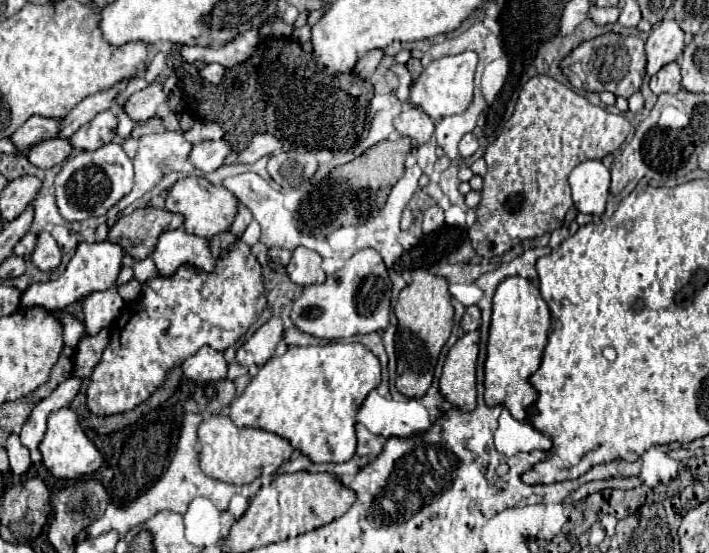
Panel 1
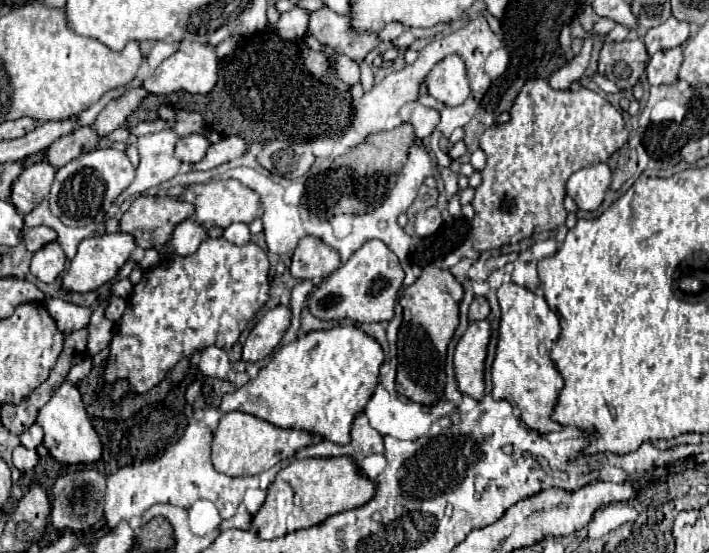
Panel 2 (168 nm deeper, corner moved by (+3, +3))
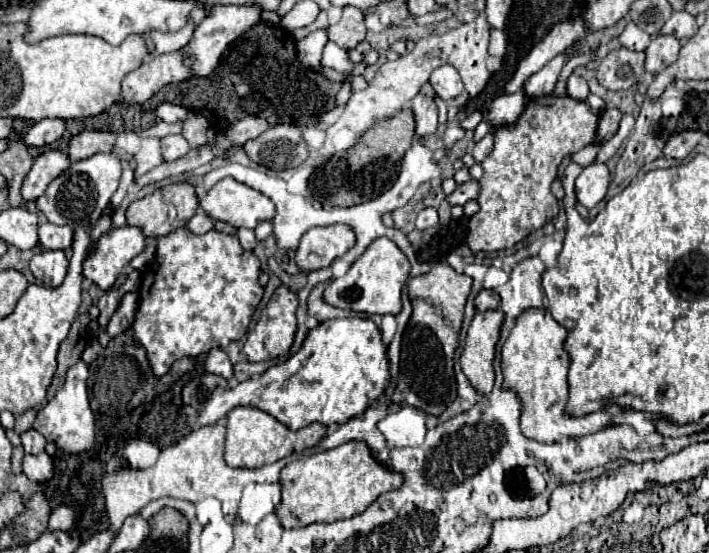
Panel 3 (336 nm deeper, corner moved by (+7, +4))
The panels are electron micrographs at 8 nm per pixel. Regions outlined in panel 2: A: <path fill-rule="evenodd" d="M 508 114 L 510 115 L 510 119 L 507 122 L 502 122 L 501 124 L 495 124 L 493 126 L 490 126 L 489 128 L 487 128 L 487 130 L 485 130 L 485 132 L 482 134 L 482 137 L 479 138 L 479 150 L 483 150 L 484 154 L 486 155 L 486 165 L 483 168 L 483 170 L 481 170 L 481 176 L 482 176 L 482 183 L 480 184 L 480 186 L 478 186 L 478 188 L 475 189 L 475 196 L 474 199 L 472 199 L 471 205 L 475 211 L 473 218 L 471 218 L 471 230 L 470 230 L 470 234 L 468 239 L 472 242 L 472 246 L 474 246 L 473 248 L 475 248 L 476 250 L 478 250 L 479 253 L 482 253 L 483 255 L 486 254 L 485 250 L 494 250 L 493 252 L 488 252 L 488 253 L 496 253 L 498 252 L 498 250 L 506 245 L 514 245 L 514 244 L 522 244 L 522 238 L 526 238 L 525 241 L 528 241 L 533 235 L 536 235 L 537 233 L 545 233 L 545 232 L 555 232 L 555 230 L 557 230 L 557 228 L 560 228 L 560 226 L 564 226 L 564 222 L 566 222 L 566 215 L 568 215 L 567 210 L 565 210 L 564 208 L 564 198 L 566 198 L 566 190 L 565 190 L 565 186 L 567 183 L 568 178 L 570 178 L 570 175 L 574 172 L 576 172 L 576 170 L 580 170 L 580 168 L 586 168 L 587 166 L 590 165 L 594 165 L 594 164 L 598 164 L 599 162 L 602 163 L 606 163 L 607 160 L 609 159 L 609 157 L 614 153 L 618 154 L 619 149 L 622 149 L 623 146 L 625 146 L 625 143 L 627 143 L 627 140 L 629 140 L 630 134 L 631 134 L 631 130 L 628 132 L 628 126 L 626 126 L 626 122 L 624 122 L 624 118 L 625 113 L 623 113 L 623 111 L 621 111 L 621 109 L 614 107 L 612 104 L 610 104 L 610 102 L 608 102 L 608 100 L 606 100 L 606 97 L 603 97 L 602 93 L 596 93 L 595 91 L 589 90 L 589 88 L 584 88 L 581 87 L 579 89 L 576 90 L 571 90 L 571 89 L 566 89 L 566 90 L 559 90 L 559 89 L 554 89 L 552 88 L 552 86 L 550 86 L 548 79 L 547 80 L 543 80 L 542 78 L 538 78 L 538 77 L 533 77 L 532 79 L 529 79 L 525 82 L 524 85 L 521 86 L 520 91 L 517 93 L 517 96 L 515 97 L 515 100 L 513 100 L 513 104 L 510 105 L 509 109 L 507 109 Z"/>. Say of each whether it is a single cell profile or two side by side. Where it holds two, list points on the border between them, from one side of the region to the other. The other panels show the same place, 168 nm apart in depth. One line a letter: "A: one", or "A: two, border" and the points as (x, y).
A: one

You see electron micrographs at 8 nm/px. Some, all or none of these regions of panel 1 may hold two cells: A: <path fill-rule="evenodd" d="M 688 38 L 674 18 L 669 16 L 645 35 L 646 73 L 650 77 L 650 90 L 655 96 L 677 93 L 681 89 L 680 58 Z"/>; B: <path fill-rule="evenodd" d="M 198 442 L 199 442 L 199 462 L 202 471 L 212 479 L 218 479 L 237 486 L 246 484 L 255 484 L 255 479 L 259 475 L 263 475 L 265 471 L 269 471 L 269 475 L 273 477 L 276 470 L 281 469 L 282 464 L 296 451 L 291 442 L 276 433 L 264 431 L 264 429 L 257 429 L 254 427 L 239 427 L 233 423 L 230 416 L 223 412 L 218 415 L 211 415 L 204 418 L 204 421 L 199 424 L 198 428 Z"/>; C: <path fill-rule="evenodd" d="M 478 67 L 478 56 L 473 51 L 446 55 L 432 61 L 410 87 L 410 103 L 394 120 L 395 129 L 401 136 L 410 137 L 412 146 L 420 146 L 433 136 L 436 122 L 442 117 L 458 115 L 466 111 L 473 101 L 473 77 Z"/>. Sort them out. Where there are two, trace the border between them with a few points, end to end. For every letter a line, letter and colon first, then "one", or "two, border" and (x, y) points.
A: two, border (678, 61), (672, 60), (667, 62), (650, 77)
B: one
C: two, border (409, 105), (411, 104), (422, 109), (436, 121)

